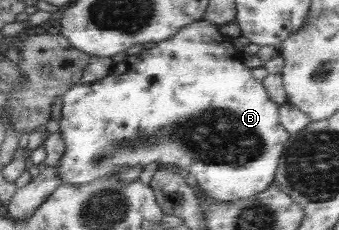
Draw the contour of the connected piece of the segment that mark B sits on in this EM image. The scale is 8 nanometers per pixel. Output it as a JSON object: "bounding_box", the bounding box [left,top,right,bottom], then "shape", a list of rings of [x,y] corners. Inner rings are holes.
{"bounding_box":[57,20,290,203],"shape":[[[204,20],[196,21],[182,28],[177,33],[177,36],[160,42],[160,45],[146,47],[145,50],[136,55],[124,56],[126,57],[126,59],[122,59],[124,63],[120,63],[119,59],[109,74],[100,81],[91,84],[82,85],[78,83],[73,85],[70,91],[63,96],[63,118],[57,127],[67,144],[66,156],[62,158],[62,164],[59,165],[63,183],[86,185],[96,179],[101,179],[101,177],[118,175],[119,169],[123,169],[123,167],[145,166],[155,161],[158,164],[170,163],[170,165],[180,167],[186,173],[191,173],[197,179],[198,190],[201,194],[216,201],[231,203],[231,201],[243,199],[246,196],[258,195],[258,193],[262,193],[265,189],[271,187],[270,183],[273,184],[276,180],[279,159],[284,153],[285,144],[288,143],[290,133],[280,122],[280,106],[270,99],[261,80],[256,81],[252,77],[250,69],[240,59],[236,59],[236,51],[234,49],[228,51],[228,47],[226,47],[226,43],[222,43],[222,39],[224,37],[218,33],[218,27],[216,27],[215,23]]]}

